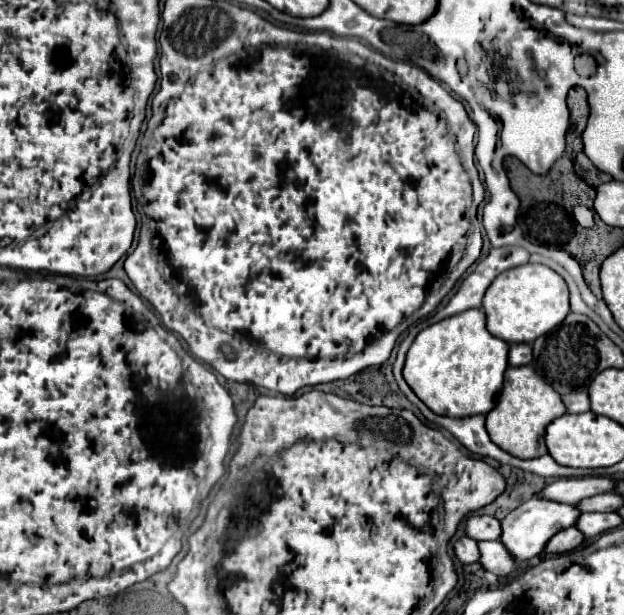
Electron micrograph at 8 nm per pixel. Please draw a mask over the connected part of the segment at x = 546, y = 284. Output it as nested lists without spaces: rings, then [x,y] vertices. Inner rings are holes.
[[[524,264],[502,272],[488,288],[484,302],[486,314],[486,328],[496,338],[514,342],[533,342],[546,334],[548,330],[562,324],[566,314],[570,312],[568,306],[568,286],[560,274],[550,270],[542,264]]]

